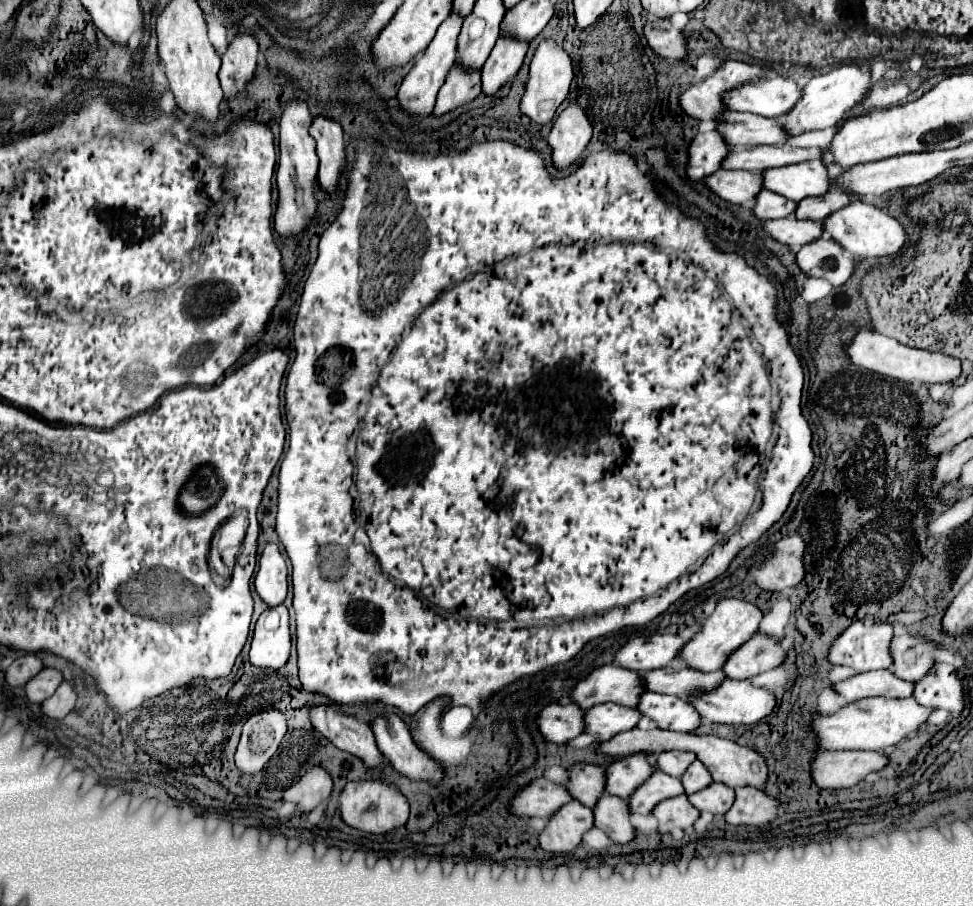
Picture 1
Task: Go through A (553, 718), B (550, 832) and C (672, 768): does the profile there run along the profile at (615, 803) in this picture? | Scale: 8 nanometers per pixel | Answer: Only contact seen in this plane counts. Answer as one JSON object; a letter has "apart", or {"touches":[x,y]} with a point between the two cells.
{"A":"apart","B":{"touches":[592,817]},"C":"apart"}

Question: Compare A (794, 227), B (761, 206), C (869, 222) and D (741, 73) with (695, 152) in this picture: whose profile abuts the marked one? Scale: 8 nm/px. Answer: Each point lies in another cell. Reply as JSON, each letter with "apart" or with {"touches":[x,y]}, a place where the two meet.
{"A":"apart","B":"apart","C":"apart","D":{"touches":[707,119]}}

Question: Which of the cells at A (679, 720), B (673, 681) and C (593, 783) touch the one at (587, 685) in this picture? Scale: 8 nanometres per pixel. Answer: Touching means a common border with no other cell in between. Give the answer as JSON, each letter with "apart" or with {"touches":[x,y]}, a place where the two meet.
{"A":{"touches":[638,698]},"B":{"touches":[641,682]},"C":"apart"}

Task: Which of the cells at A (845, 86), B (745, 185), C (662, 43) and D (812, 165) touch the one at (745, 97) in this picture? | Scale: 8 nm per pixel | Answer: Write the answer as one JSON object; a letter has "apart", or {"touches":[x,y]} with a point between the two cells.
{"A":{"touches":[793,105]},"B":"apart","C":"apart","D":"apart"}

